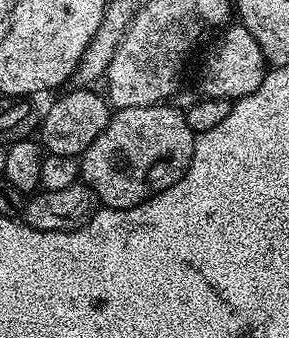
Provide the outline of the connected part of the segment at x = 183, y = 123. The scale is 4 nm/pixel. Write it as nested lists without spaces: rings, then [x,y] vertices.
[[[172,104],[144,105],[116,110],[110,116],[107,127],[87,147],[79,158],[80,180],[91,191],[95,191],[98,202],[107,209],[130,209],[142,205],[144,201],[161,193],[184,178],[187,167],[193,158],[195,134],[187,123],[184,112],[174,109]]]

